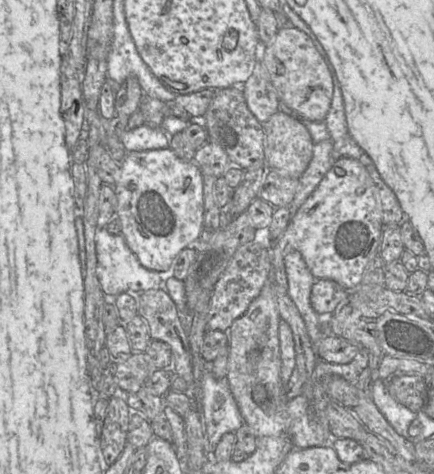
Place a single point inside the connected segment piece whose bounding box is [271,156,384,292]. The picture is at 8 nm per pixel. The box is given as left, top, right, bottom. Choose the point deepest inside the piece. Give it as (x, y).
(337, 230)

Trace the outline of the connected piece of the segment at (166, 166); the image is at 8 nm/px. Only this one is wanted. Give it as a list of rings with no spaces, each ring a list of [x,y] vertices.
[[[170,148],[144,150],[128,152],[126,157],[119,163],[120,174],[114,184],[114,190],[117,197],[117,217],[121,222],[121,235],[124,237],[126,244],[135,255],[139,263],[150,271],[170,273],[173,261],[178,254],[185,248],[196,245],[200,236],[203,217],[204,217],[204,194],[203,194],[203,176],[199,166],[194,161],[185,161],[179,158]]]

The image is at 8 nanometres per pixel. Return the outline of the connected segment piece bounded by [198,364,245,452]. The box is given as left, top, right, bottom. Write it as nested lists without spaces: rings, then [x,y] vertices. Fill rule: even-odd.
[[[207,364],[201,381],[200,411],[198,413],[203,435],[205,433],[207,436],[208,445],[213,449],[213,452],[222,436],[227,433],[235,433],[236,430],[245,424],[226,377],[216,379],[210,371],[209,364]]]

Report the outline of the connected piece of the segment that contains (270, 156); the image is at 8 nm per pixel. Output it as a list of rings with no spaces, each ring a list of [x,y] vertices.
[[[281,110],[262,123],[262,126],[266,168],[289,178],[300,179],[312,159],[315,144],[306,126]]]

